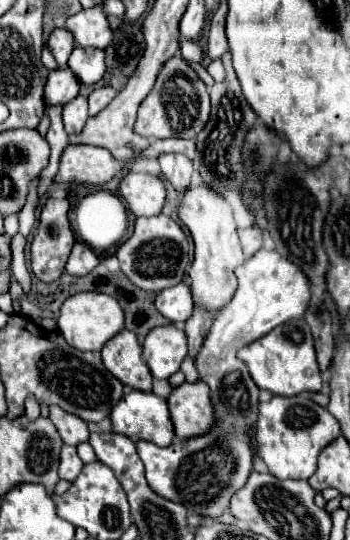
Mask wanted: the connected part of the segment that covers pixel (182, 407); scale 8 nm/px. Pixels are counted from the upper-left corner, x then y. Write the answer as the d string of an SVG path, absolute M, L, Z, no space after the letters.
M205 381L183 383L169 395L169 411L179 439L191 439L209 433L215 425L215 411Z

